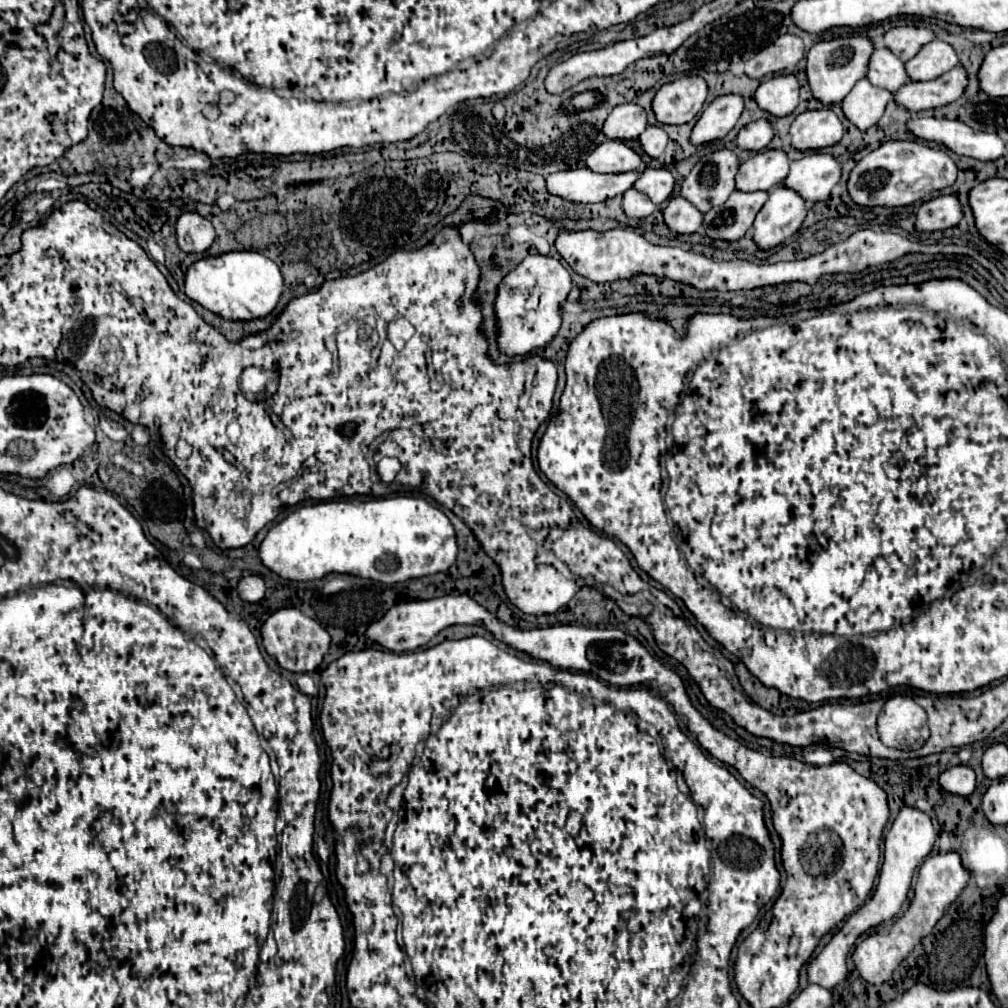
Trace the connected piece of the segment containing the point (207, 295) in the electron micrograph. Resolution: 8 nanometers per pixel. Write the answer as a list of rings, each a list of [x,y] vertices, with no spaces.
[[[232,251],[220,257],[200,259],[190,265],[184,281],[184,293],[192,301],[224,319],[234,321],[250,321],[270,315],[278,305],[284,289],[286,287],[280,267],[272,259],[256,251]]]

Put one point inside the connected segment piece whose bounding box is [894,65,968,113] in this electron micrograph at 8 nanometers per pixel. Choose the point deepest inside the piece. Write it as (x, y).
(913, 96)

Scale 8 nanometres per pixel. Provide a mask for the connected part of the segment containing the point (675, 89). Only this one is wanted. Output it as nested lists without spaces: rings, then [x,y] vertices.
[[[682,77],[660,87],[652,99],[652,111],[662,125],[682,125],[702,109],[708,85],[702,77]]]

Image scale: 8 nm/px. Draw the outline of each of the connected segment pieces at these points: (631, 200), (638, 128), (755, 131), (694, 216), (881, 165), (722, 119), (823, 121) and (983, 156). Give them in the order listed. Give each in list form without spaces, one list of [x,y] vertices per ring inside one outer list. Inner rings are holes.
[[[628,189],[622,199],[622,209],[628,217],[642,219],[642,217],[648,217],[656,209],[656,205],[646,195],[638,193],[636,189]]]
[[[638,103],[616,105],[602,127],[608,139],[618,141],[636,139],[644,129],[646,129],[646,113]]]
[[[758,119],[740,129],[740,133],[736,137],[736,145],[738,145],[738,149],[762,151],[768,147],[772,137],[774,137],[774,131],[772,131],[770,123],[766,119]]]
[[[682,197],[670,199],[670,203],[662,211],[662,215],[664,215],[664,223],[668,225],[668,229],[672,233],[682,233],[682,235],[694,233],[702,225],[702,213]]]
[[[888,141],[888,143],[882,143],[872,153],[868,153],[866,157],[862,157],[856,163],[856,167],[850,171],[848,195],[856,205],[862,205],[862,207],[876,207],[876,205],[902,207],[902,205],[912,205],[920,199],[924,199],[932,191],[942,191],[942,189],[950,187],[956,181],[956,175],[958,175],[958,167],[944,151],[928,147],[922,141]]]
[[[740,95],[716,97],[696,121],[690,133],[690,143],[704,145],[726,137],[726,133],[736,125],[742,109],[744,109],[744,101]]]
[[[832,109],[804,111],[790,127],[790,143],[798,151],[818,151],[842,139],[842,123]]]
[[[912,117],[908,131],[924,141],[934,141],[950,147],[950,151],[978,161],[994,161],[1004,155],[1004,141],[998,135],[974,131],[962,121],[936,119],[936,117]]]

